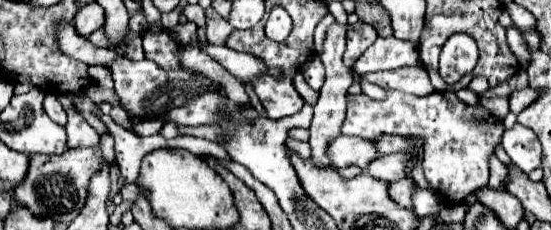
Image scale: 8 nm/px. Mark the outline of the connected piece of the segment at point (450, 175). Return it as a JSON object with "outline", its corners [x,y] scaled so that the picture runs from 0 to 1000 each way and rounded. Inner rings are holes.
{"outline":[[[701,391],[701,404],[701,430],[695,439],[677,435],[661,404],[630,409],[630,483],[619,578],[677,613],[701,578],[766,596],[770,761],[788,830],[802,822],[802,839],[809,839],[824,874],[838,874],[846,848],[886,796],[886,700],[907,630],[915,578],[911,517],[897,509],[878,465],[853,465],[838,448],[824,396],[791,396],[770,422],[717,404],[713,391]]]}

